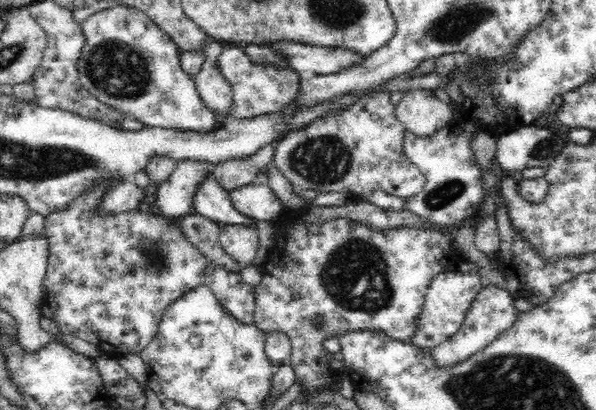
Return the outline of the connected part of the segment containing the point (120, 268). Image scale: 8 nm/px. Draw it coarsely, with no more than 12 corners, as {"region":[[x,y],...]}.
{"region":[[94,181],[45,217],[42,316],[116,359],[206,286],[239,322],[256,288],[177,219],[102,214]]}

